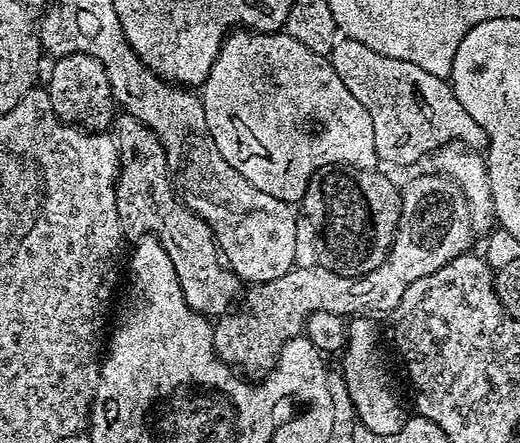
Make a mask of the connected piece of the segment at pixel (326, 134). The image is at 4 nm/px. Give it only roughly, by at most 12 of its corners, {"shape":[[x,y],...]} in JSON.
{"shape":[[230,32],[199,89],[223,160],[296,205],[378,167],[326,57]]}

